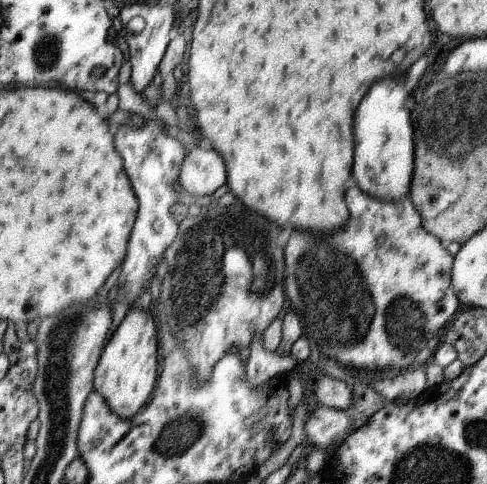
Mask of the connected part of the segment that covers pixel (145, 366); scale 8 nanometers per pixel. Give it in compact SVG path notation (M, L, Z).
M139 305L130 309L120 325L105 344L101 360L94 373L93 384L109 404L110 410L121 419L134 417L142 410L158 380L158 358L156 358L156 330L152 320L151 306Z

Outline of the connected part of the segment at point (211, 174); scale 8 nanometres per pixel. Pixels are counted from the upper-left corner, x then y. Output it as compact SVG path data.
M204 138L185 156L178 182L192 196L210 196L226 184L226 176L224 158Z

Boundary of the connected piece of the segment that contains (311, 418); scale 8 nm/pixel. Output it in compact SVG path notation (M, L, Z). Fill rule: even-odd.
M318 403L313 412L308 414L304 426L307 440L295 447L287 464L296 466L302 461L301 452L310 444L319 448L328 448L336 442L342 443L344 438L348 438L350 432L355 430L352 423L352 418L346 411Z

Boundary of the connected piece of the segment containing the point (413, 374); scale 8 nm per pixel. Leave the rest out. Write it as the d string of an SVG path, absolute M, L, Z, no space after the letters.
M408 370L395 378L372 380L371 386L386 402L397 403L422 394L428 388L428 382L424 370Z

